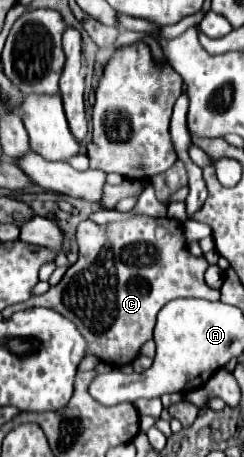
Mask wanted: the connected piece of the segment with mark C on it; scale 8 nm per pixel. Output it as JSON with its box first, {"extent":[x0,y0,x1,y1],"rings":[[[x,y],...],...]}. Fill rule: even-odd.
{"extent":[27,215,219,367],"rings":[[[137,215],[123,223],[111,223],[111,225],[95,225],[93,221],[85,219],[77,225],[75,239],[79,245],[77,263],[67,269],[67,273],[55,287],[51,287],[43,295],[33,295],[27,301],[27,305],[55,309],[57,313],[73,321],[89,341],[87,353],[97,355],[101,361],[111,363],[113,367],[123,367],[139,355],[139,347],[153,337],[155,317],[159,309],[171,299],[177,297],[199,297],[207,301],[219,299],[219,291],[207,287],[207,283],[203,281],[203,273],[209,267],[209,263],[205,261],[205,257],[193,257],[187,251],[183,227],[173,219],[153,219]],[[141,257],[149,259],[141,263]]]}

